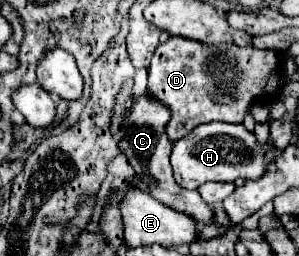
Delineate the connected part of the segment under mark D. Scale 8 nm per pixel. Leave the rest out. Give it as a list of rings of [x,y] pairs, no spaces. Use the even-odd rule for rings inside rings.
[[[171,36],[167,42],[159,44],[151,66],[149,66],[149,94],[155,100],[161,100],[165,106],[171,108],[171,122],[167,124],[167,136],[171,140],[179,140],[185,134],[189,134],[195,126],[203,124],[203,122],[213,122],[213,120],[221,120],[221,122],[243,122],[243,116],[247,112],[247,108],[257,102],[257,100],[265,100],[265,86],[271,74],[279,72],[281,66],[281,58],[277,56],[275,50],[263,50],[263,48],[255,48],[255,46],[227,46],[223,48],[223,44],[201,44],[189,38],[181,38],[181,36]],[[211,94],[233,94],[235,102],[227,104],[227,106],[219,106],[213,104],[209,100]]]

